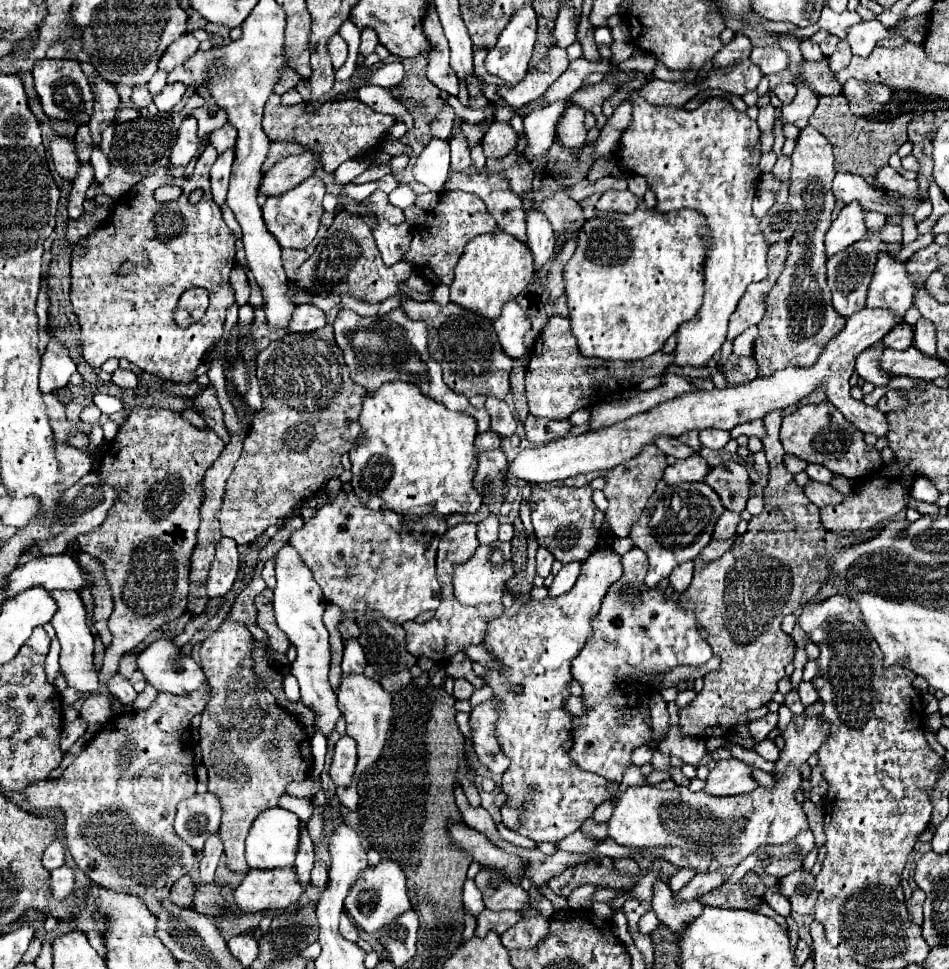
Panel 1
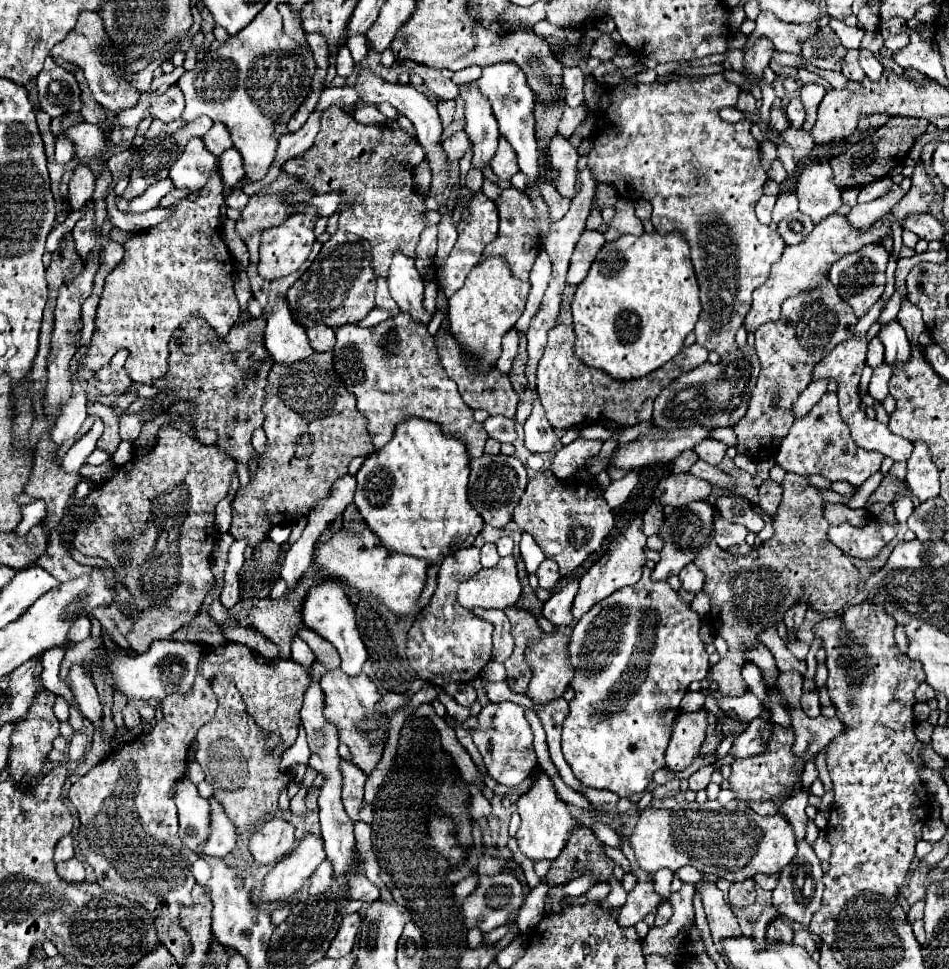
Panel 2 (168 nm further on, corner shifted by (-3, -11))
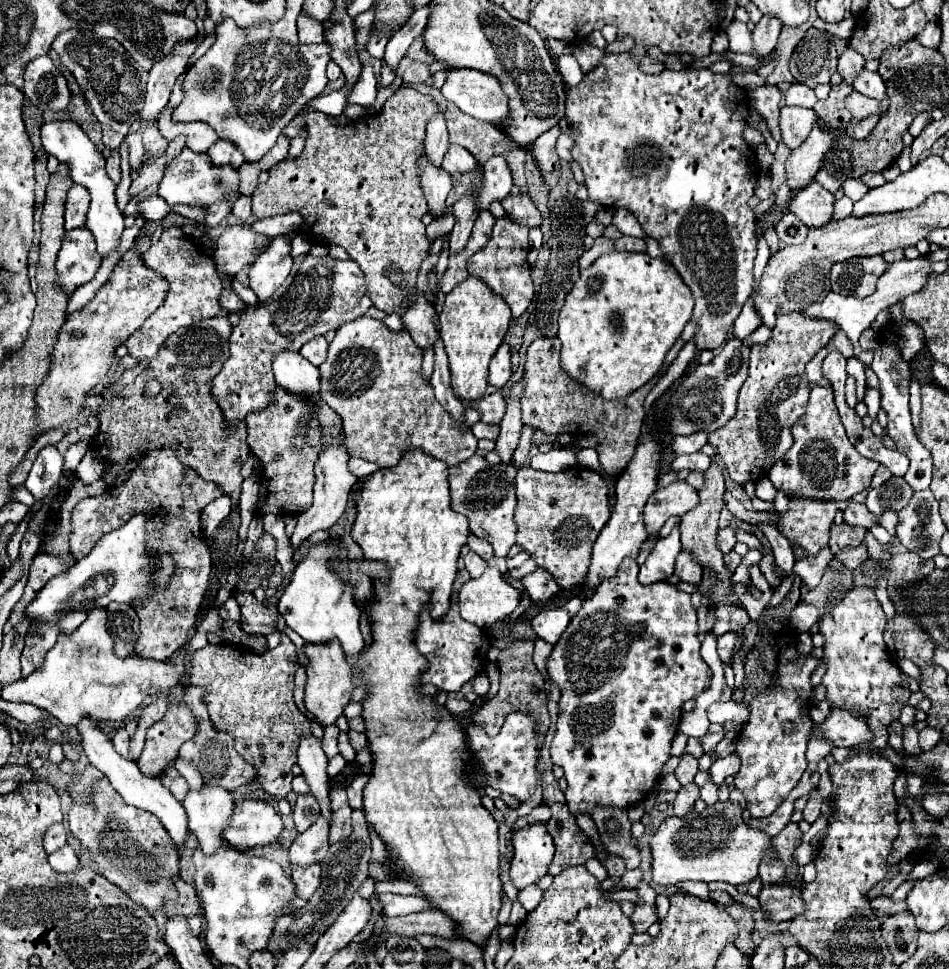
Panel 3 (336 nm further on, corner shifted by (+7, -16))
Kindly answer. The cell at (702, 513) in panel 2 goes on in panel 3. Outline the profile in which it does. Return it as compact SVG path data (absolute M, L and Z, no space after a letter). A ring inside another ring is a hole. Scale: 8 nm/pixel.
M673 528L673 532L667 538L661 538L653 552L647 556L647 560L641 564L639 570L639 582L641 584L653 584L659 580L667 580L675 572L675 558L681 552L679 542L679 528Z

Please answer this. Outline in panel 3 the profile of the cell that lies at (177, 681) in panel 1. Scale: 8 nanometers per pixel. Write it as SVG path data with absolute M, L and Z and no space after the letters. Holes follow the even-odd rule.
M235 556L233 568L229 570L227 576L227 584L217 592L213 608L203 618L193 639L185 645L185 648L177 650L167 662L147 660L147 658L125 658L125 660L117 658L113 650L113 640L107 632L107 610L95 604L91 606L91 610L87 610L87 618L77 630L73 630L69 636L61 634L57 638L57 644L47 652L41 668L37 668L37 672L31 672L27 678L19 678L17 682L1 688L1 698L7 702L27 702L39 706L67 728L77 726L81 718L91 718L97 724L123 722L135 708L143 704L147 696L167 692L179 682L185 668L185 652L206 646L207 632L217 634L227 644L233 646L243 644L243 640L239 640L235 634L223 628L223 618L219 616L219 606L229 596L233 596L233 584L237 580L235 566L239 564L239 560L241 556Z

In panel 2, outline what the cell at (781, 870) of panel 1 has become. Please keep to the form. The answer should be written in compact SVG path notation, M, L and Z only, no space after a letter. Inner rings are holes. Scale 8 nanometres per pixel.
M775 873L775 875L755 875L753 879L755 879L755 883L757 883L761 889L769 889L769 891L773 891L773 889L777 887L779 875L777 875L777 873Z

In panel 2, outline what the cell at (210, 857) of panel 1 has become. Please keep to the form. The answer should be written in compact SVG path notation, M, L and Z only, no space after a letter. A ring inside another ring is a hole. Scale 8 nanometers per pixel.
M211 797L211 835L203 847L203 853L205 855L211 855L211 857L225 857L233 851L235 847L235 841L237 841L237 833L235 833L235 827L233 823L227 819L223 807Z

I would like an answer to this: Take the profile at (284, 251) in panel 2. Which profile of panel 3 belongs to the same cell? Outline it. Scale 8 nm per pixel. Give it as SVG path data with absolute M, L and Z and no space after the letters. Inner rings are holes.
M277 236L267 246L267 250L257 256L257 260L251 264L249 272L249 286L255 292L259 302L265 302L273 296L273 292L285 282L285 278L291 272L293 258L289 256L291 244L287 236Z

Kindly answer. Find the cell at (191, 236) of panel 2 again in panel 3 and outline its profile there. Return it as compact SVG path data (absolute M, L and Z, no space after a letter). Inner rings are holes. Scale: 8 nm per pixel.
M169 228L161 234L159 242L151 244L151 248L143 254L145 266L159 272L161 276L165 276L171 284L169 288L169 296L165 298L165 302L143 322L143 326L139 330L135 330L129 340L125 342L129 354L139 360L139 362L147 362L151 358L155 358L159 346L179 328L183 326L191 326L193 322L205 320L205 318L213 318L213 316L227 316L229 312L225 308L221 308L219 304L219 294L223 290L223 282L219 278L219 274L215 272L215 264L213 260L203 254L191 238L185 236L185 232L181 228Z

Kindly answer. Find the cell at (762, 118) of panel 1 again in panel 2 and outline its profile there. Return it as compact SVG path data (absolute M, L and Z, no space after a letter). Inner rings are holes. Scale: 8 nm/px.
M775 99L775 103L773 103L773 107L771 107L771 127L775 129L775 131L785 131L787 129L787 117L785 117L785 113L781 111L781 107L779 107L779 99Z

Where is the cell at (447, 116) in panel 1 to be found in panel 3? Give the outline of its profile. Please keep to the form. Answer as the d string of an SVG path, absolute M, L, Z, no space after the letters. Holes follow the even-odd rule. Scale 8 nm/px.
M449 146L445 160L443 160L443 170L449 174L457 174L457 172L473 172L477 168L477 160L473 158L473 154L469 150L465 150L463 146Z

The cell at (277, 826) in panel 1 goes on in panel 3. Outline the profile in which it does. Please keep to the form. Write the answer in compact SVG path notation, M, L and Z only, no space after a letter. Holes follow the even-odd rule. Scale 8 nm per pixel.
M243 798L233 804L233 816L225 838L243 848L263 848L281 836L283 822L277 810L267 800Z

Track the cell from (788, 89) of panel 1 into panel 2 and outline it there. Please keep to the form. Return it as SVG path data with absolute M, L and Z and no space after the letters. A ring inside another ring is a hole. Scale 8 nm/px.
M793 97L787 105L787 119L791 121L791 125L795 129L801 129L803 121L805 121L805 111L803 111L803 103L799 97Z

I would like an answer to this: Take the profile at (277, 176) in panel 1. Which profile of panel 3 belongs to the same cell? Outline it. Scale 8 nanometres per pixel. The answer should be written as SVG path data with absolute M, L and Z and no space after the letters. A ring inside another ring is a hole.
M227 226L225 232L217 240L217 248L213 254L213 262L217 274L221 278L235 278L239 270L253 260L267 248L267 236L257 234L251 226Z

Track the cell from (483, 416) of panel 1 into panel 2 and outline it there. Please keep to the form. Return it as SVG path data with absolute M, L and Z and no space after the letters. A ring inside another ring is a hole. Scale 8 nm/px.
M399 313L369 329L343 325L337 329L333 353L337 373L357 397L357 409L369 419L369 433L373 435L375 449L381 449L393 437L393 429L399 421L417 415L439 423L447 433L461 435L471 457L483 455L487 431L483 423L469 419L471 409L465 407L455 381L451 381L441 367L437 347L425 323L415 323L411 315ZM453 401L457 403L455 409L451 409Z

